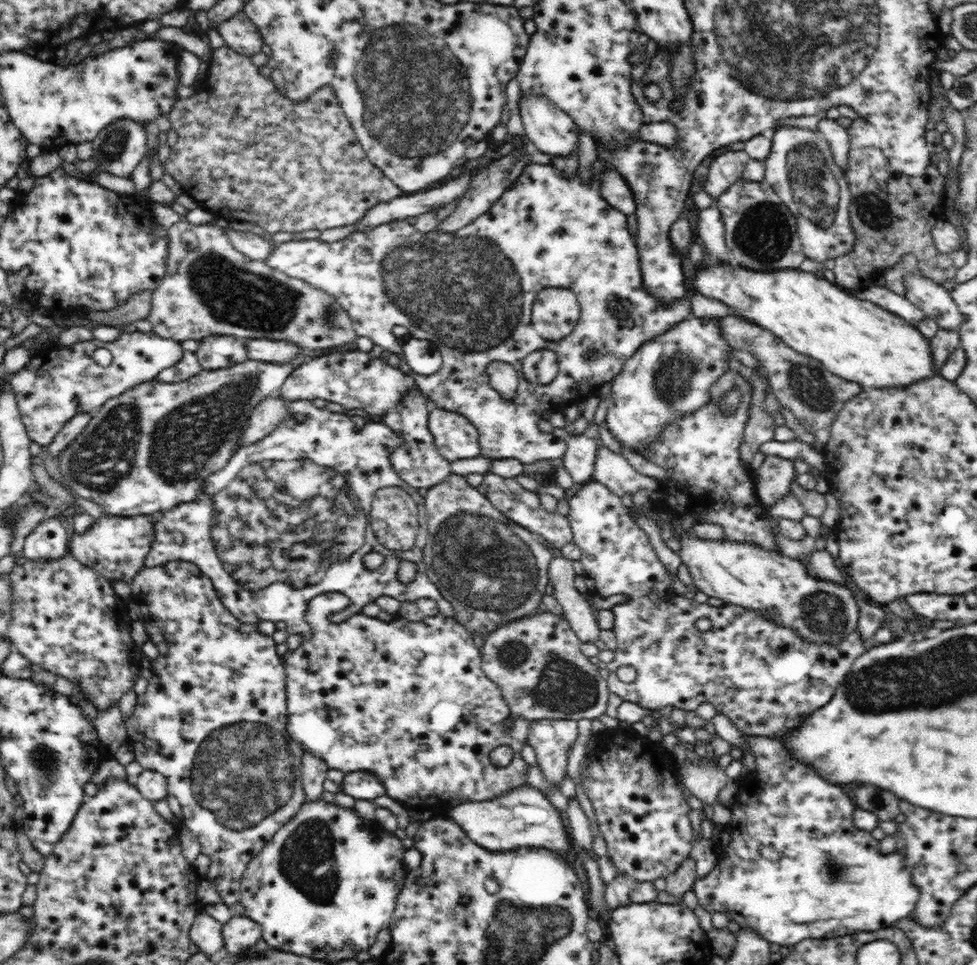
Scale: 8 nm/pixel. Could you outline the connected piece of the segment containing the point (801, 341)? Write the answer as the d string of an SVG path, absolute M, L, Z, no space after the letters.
M718 265L714 266L698 266L696 268L696 276L694 276L693 285L698 293L707 296L708 298L722 301L722 303L728 305L734 314L740 318L747 318L754 324L761 326L763 329L769 330L775 336L778 336L788 347L794 349L796 352L811 356L812 358L821 362L823 366L828 369L832 374L849 380L850 382L856 382L864 389L872 388L906 388L914 382L920 382L920 380L928 380L932 376L938 376L939 370L934 369L934 359L932 359L932 353L930 353L929 340L925 338L918 330L916 325L909 323L907 320L900 318L898 315L892 314L883 308L880 308L877 304L868 300L858 300L852 291L846 290L844 287L840 288L837 285L832 285L826 278L819 278L815 274L802 272L800 268L795 270L784 270L775 272L756 272L744 269L742 267L732 267L732 265Z

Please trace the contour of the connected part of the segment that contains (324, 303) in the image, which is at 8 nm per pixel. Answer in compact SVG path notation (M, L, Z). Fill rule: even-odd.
M182 218L167 232L167 276L158 282L158 288L152 292L152 308L147 317L156 335L178 343L202 341L211 335L232 336L240 340L264 338L294 343L302 350L324 350L357 342L359 337L354 331L352 319L335 298L307 282L270 269L264 261L251 260L238 252L222 228L213 223L194 225Z

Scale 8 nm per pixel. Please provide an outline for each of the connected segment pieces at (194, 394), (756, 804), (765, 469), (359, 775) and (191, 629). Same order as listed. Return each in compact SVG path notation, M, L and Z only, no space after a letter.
M304 352L298 353L286 365L245 360L228 368L200 370L196 376L174 384L148 380L108 399L92 414L84 432L57 456L64 485L76 496L96 502L105 514L112 516L155 516L180 503L196 500L207 478L224 468L240 446L242 429L258 402L277 393L292 370L304 363Z
M744 735L748 752L752 753L756 766L754 768L754 780L750 788L737 791L735 800L729 810L732 812L732 820L723 826L729 832L731 841L724 846L716 845L714 852L717 856L716 866L703 878L696 879L692 891L695 892L698 902L706 911L722 912L728 915L728 920L734 920L740 928L750 928L769 943L775 942L780 946L791 947L804 939L828 939L840 936L853 935L859 932L872 932L882 928L892 927L897 920L908 918L918 902L919 890L912 884L911 870L905 866L903 854L896 849L894 853L882 854L878 848L878 842L854 825L854 806L851 795L844 786L838 786L822 778L816 769L802 763L794 757L780 739L766 739L765 737Z
M766 455L753 475L757 498L767 507L782 500L790 492L794 480L797 480L794 463L776 455Z
M368 771L348 772L343 774L340 790L355 800L374 800L378 796L386 796L384 783Z
M172 560L162 566L148 568L144 566L135 578L130 582L131 597L136 599L138 606L142 608L141 622L149 639L156 644L159 655L153 660L152 678L146 693L138 696L138 704L128 720L124 722L127 728L128 740L134 753L136 762L142 765L143 770L159 772L168 783L168 792L175 796L184 813L185 826L200 842L200 850L209 856L209 866L206 879L210 881L219 893L222 903L236 904L241 899L241 878L247 864L264 848L264 845L272 840L272 837L286 823L290 822L300 807L308 802L303 784L301 783L301 760L305 751L296 743L287 731L287 695L285 663L282 664L280 655L276 653L276 643L272 636L266 637L258 631L257 624L244 624L240 622L218 598L216 589L209 576L206 576L196 564L185 560Z

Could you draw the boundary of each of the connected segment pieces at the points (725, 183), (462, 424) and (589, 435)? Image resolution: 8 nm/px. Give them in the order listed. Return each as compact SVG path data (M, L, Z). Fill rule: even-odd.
M727 151L717 156L709 166L707 180L703 191L715 201L719 200L724 190L741 178L746 163L750 160L748 153L742 151Z
M436 408L429 411L428 426L442 458L454 462L481 455L477 428L464 415Z
M592 422L581 434L565 439L567 450L563 463L575 487L594 481L596 456L601 442L598 426Z

